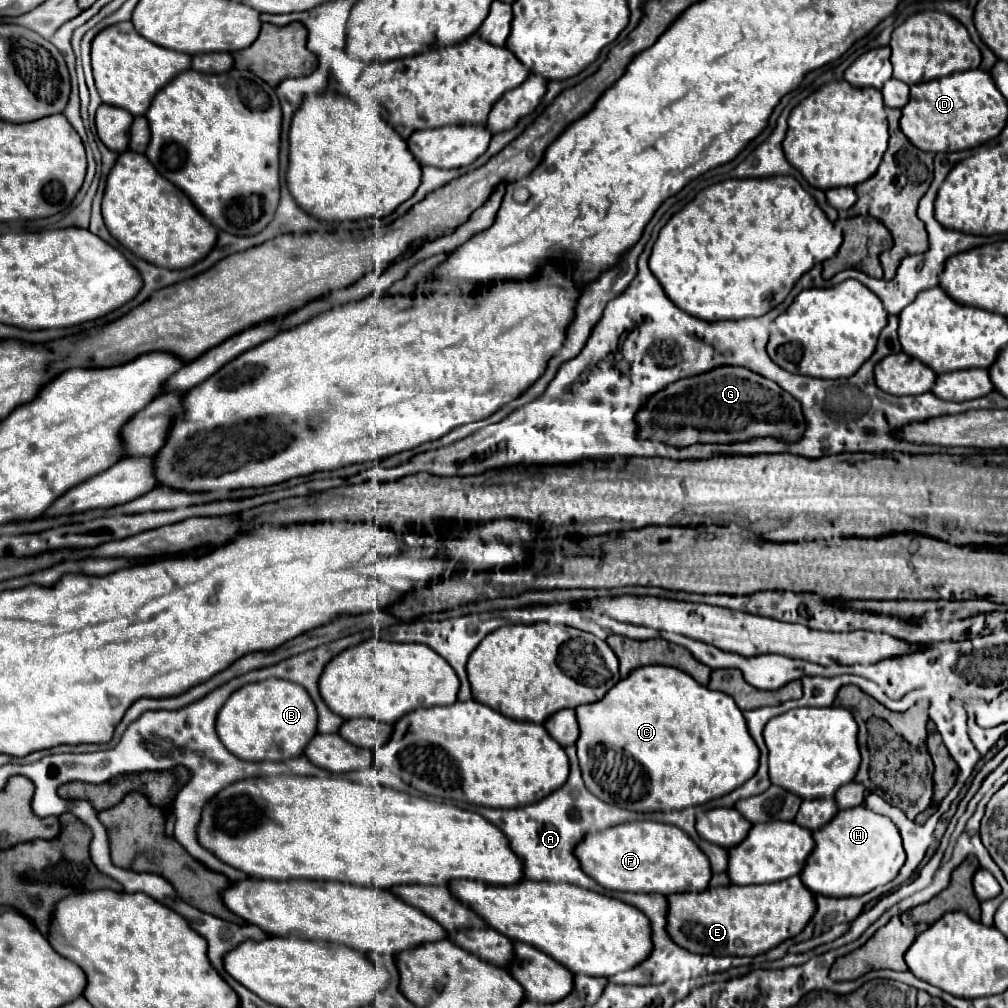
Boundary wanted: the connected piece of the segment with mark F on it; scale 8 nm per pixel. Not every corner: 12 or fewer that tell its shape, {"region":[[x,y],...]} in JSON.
{"region":[[656,821],[588,833],[574,855],[598,885],[704,891],[706,855]]}

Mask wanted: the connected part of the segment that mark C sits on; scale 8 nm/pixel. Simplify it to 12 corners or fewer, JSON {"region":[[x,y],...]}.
{"region":[[634,669],[576,707],[586,787],[672,811],[734,791],[758,747],[734,699]]}

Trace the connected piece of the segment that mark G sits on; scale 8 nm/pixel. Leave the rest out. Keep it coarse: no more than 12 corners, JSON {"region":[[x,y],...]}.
{"region":[[738,365],[646,399],[636,437],[796,443],[802,405]]}

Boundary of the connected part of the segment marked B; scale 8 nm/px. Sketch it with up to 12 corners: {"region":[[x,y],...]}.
{"region":[[248,683],[216,733],[246,761],[294,759],[316,733],[302,685]]}

